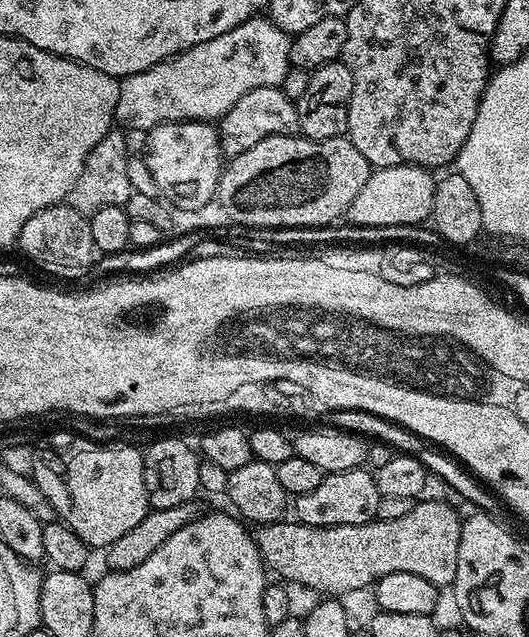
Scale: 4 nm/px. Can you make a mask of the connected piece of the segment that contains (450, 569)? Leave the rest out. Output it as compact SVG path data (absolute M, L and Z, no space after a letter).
M423 498L412 503L409 514L404 514L402 518L376 518L357 526L318 528L298 522L264 524L254 533L254 538L259 546L259 553L263 555L264 565L274 575L276 572L280 581L292 580L295 584L304 584L315 592L323 592L319 594L327 598L343 598L346 597L346 592L355 592L358 588L370 589L375 581L385 578L385 574L398 572L418 574L437 586L451 586L454 585L457 574L457 546L461 546L461 516L449 505L451 504L442 500Z

